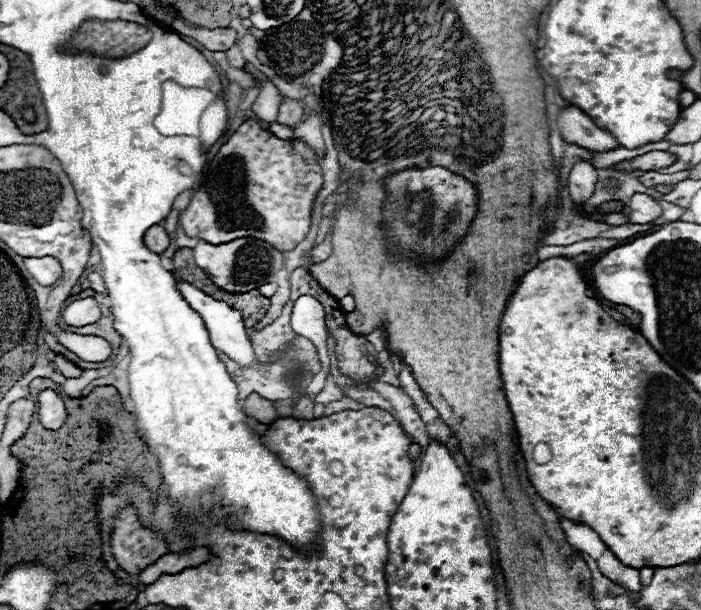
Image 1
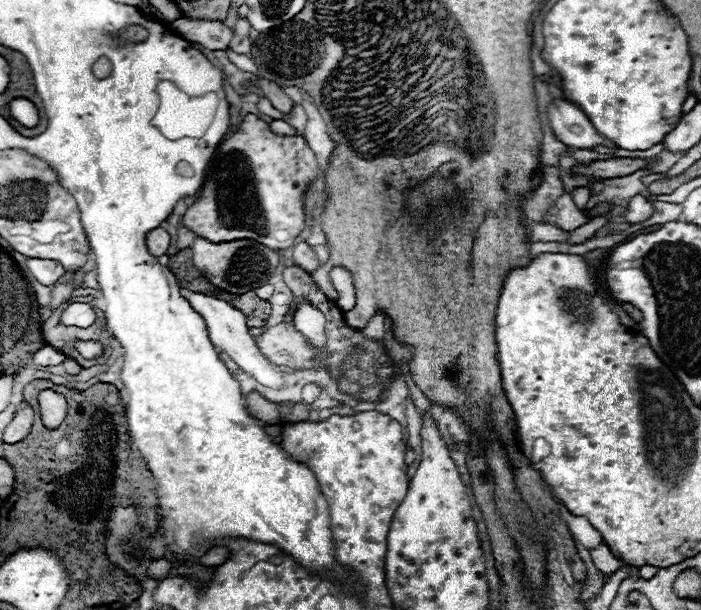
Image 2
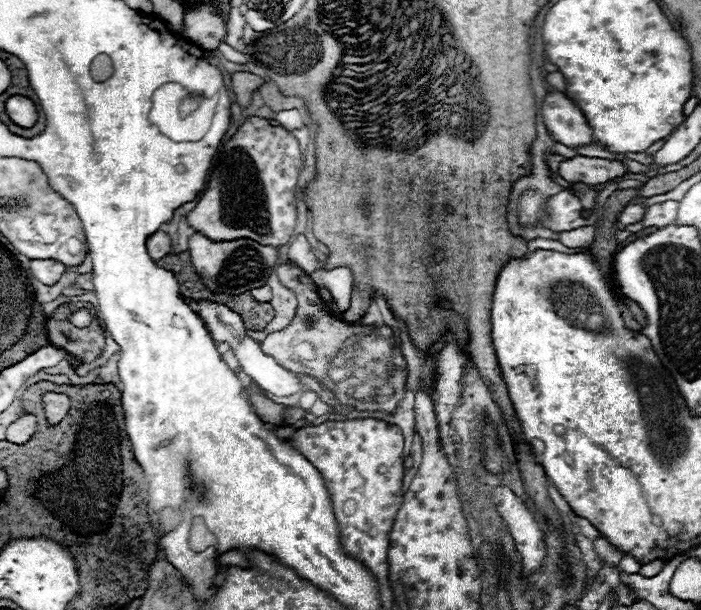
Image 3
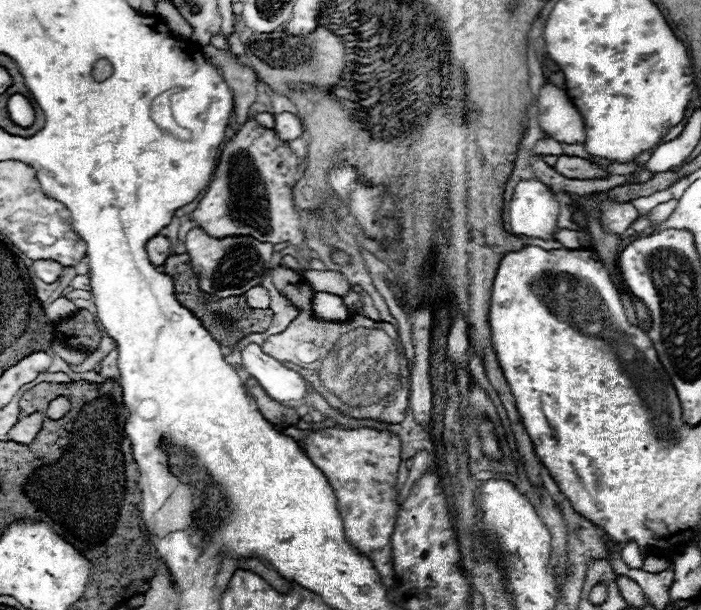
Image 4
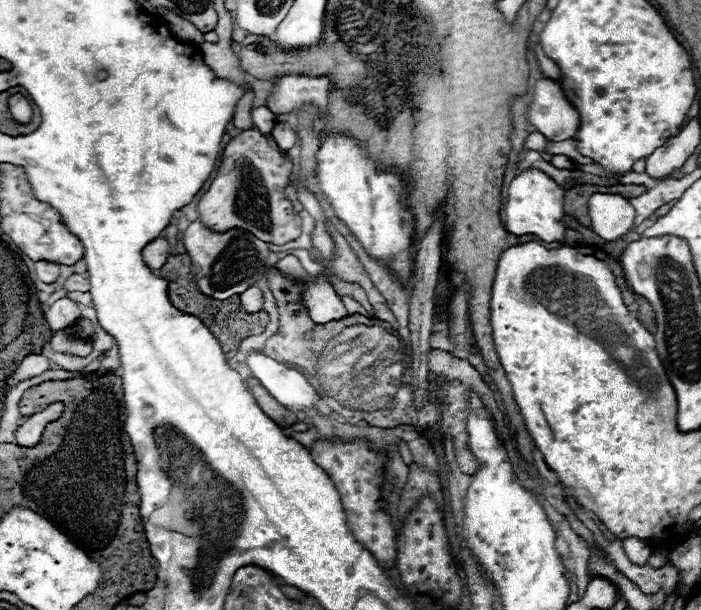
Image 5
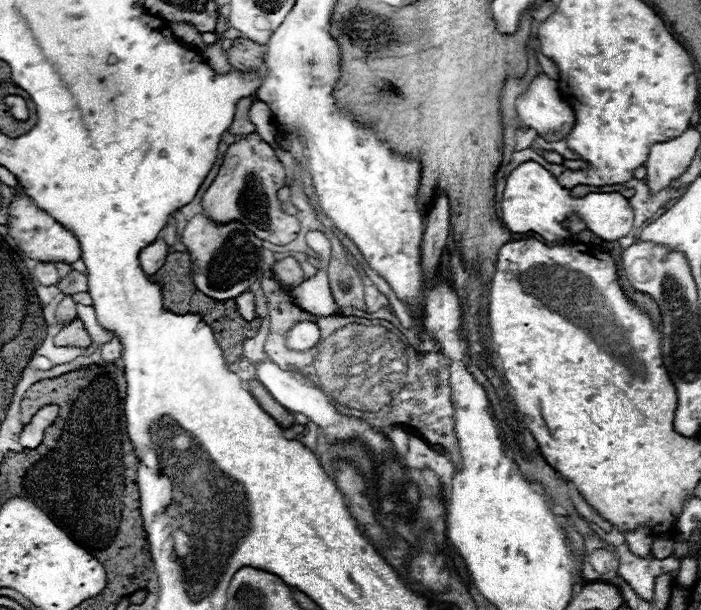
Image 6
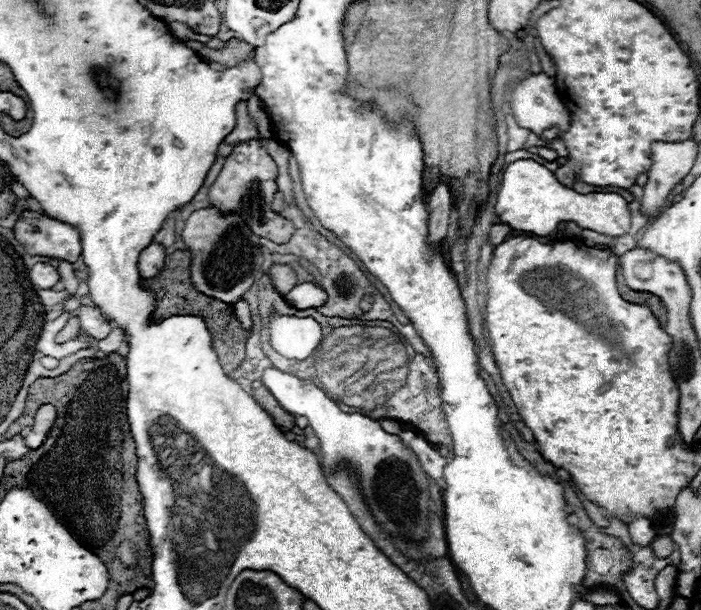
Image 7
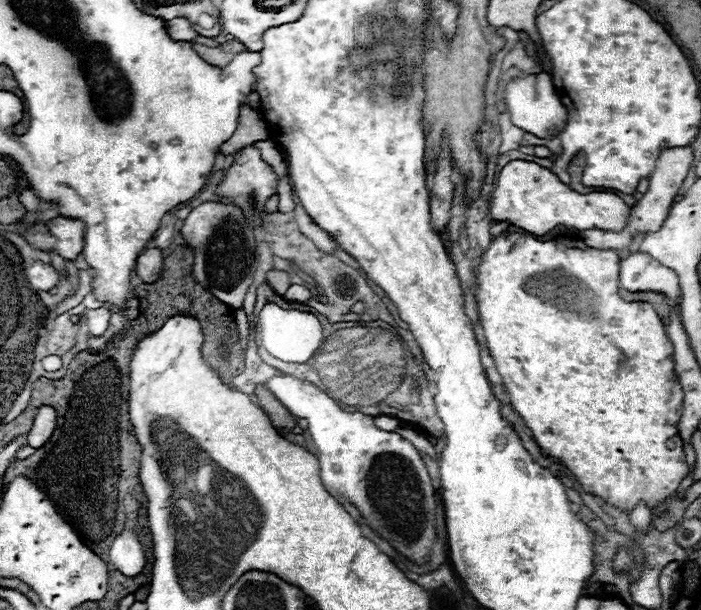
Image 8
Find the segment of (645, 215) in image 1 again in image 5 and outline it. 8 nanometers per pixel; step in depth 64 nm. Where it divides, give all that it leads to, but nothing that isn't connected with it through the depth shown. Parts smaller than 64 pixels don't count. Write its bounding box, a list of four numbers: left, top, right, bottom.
[588,194,634,240]

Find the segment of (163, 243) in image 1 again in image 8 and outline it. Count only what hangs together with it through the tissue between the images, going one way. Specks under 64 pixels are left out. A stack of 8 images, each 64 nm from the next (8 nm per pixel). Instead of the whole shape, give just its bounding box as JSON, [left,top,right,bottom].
[136,248,164,284]

